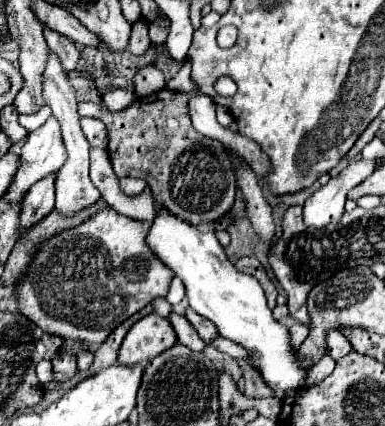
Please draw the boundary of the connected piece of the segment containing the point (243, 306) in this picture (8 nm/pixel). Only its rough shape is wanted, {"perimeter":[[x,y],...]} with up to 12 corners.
{"perimeter":[[159,206],[145,242],[191,308],[279,398],[305,384],[289,330],[215,232]]}

